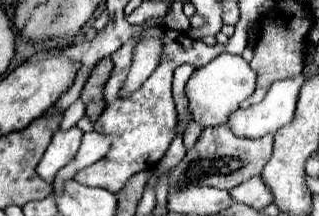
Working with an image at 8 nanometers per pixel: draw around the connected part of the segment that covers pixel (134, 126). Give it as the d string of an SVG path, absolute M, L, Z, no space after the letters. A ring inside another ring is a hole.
M147 27L147 29L143 29L141 37L161 37L163 39L165 53L161 57L161 63L153 71L153 75L141 85L139 91L131 93L129 97L119 97L119 91L121 91L123 81L127 79L127 73L131 67L131 49L137 43L137 39L123 43L121 49L117 49L111 55L115 67L113 67L111 79L107 81L105 91L103 91L107 107L105 107L103 115L95 121L95 129L99 133L111 135L113 141L111 141L111 149L107 151L107 155L101 161L81 169L73 177L81 185L101 187L101 189L109 189L111 193L117 193L135 173L153 169L153 165L157 165L157 161L161 161L161 157L167 153L167 149L175 137L177 113L175 113L175 103L171 97L171 81L173 81L175 67L179 67L181 63L209 63L213 59L209 45L205 45L203 41L197 41L181 31L173 31L167 27Z

